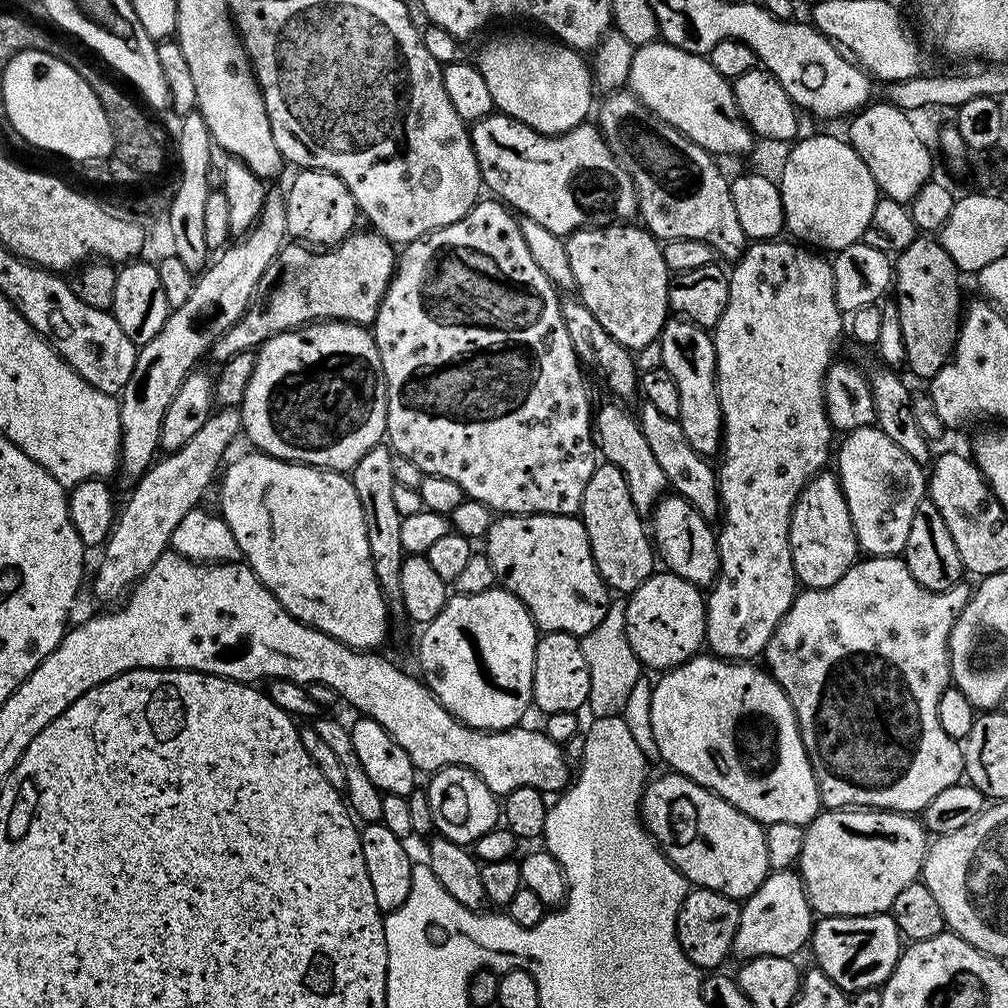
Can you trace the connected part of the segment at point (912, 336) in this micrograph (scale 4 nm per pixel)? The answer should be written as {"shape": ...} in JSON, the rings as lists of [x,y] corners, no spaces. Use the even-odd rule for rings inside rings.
{"shape":[[[917,238],[895,257],[894,299],[905,343],[906,368],[924,382],[933,380],[938,370],[942,370],[942,366],[952,359],[952,352],[956,349],[962,309],[966,304],[960,293],[960,279],[961,271],[939,239]]]}

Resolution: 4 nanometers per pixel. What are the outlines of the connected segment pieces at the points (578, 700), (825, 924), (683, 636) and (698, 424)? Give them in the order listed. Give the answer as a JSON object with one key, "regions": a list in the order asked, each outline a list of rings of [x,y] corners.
{"regions":[[[[545,632],[537,639],[534,650],[534,682],[532,683],[532,702],[546,716],[550,714],[579,713],[588,703],[590,694],[590,669],[580,645],[581,637]]],[[[888,912],[873,916],[825,916],[815,921],[812,929],[810,949],[815,967],[820,968],[830,982],[834,982],[846,993],[880,988],[890,978],[902,951],[902,937],[894,918]]],[[[660,570],[633,590],[626,601],[625,636],[645,669],[676,668],[701,651],[706,596],[697,585],[673,572]]],[[[683,318],[667,321],[660,332],[662,367],[670,370],[674,382],[678,382],[678,395],[682,402],[680,425],[686,442],[705,458],[712,458],[721,451],[724,419],[720,399],[716,393],[716,342],[705,329]]]]}

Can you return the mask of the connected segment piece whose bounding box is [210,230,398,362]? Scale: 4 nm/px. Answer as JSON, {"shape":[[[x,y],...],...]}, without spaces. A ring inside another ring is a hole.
{"shape":[[[374,230],[367,231],[357,231],[335,246],[317,251],[317,256],[312,256],[313,249],[303,243],[285,243],[270,266],[266,266],[248,311],[212,343],[210,356],[223,362],[234,354],[259,349],[265,340],[280,332],[313,322],[347,320],[349,324],[375,324],[378,306],[396,272],[398,252],[387,238]]]}

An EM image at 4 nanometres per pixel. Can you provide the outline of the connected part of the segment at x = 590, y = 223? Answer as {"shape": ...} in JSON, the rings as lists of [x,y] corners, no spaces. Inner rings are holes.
{"shape":[[[493,114],[475,121],[470,128],[474,154],[478,158],[480,178],[495,199],[517,213],[534,218],[555,236],[567,238],[585,228],[599,228],[621,220],[631,221],[638,212],[636,187],[632,175],[617,160],[595,123],[585,122],[557,136],[535,132],[530,126],[503,114]]]}

